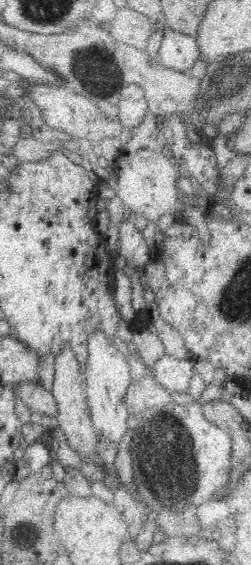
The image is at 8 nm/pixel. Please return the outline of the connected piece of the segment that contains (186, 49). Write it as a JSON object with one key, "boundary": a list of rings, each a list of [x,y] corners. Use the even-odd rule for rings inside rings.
{"boundary":[[[164,27],[163,40],[159,47],[160,63],[168,69],[184,71],[192,68],[192,65],[199,60],[200,50],[194,36],[182,32],[174,32]]]}

